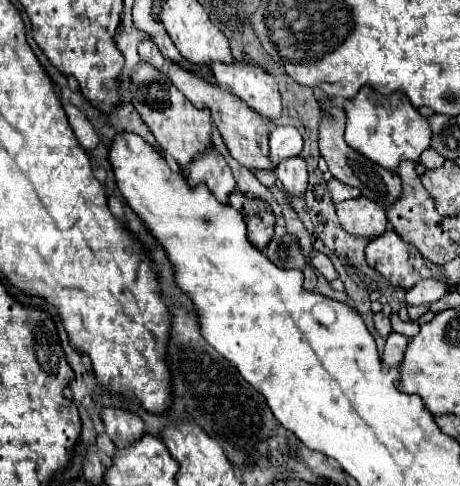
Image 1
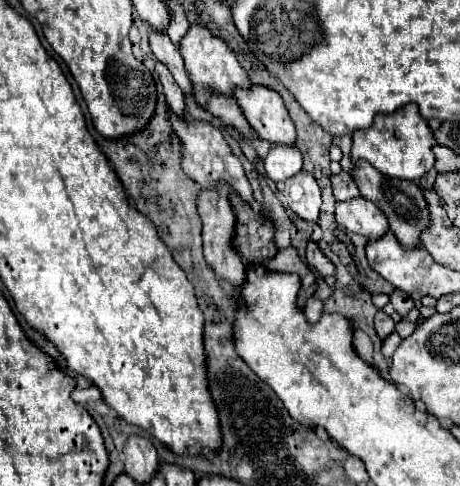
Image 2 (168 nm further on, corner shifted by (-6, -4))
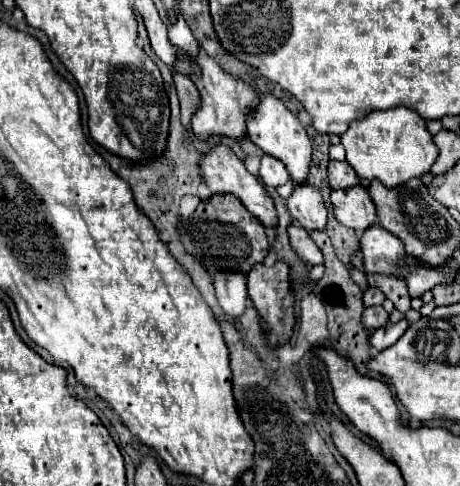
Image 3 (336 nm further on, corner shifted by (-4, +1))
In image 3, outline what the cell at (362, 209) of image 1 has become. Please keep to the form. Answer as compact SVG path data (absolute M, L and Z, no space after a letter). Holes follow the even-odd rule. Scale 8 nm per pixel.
M358 184L346 190L332 190L330 200L340 224L358 232L376 224L376 206L364 186Z

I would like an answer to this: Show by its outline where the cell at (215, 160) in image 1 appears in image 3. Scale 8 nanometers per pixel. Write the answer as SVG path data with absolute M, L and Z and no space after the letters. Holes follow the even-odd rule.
M214 270L216 298L222 310L230 316L240 316L246 308L246 276L236 270Z

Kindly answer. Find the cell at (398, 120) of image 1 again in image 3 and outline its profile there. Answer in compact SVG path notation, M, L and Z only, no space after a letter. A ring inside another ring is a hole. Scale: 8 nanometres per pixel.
M404 106L378 110L368 114L368 118L352 122L342 134L342 146L346 150L346 162L360 178L380 180L384 186L396 186L408 178L420 178L430 172L438 156L438 148L432 142L432 134L426 130L424 118Z

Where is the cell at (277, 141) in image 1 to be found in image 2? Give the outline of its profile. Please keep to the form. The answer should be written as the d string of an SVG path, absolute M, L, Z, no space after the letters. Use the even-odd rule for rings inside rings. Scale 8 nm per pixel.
M272 145L268 157L264 159L264 167L266 167L266 175L274 183L286 181L302 169L302 153L298 151L298 147Z

